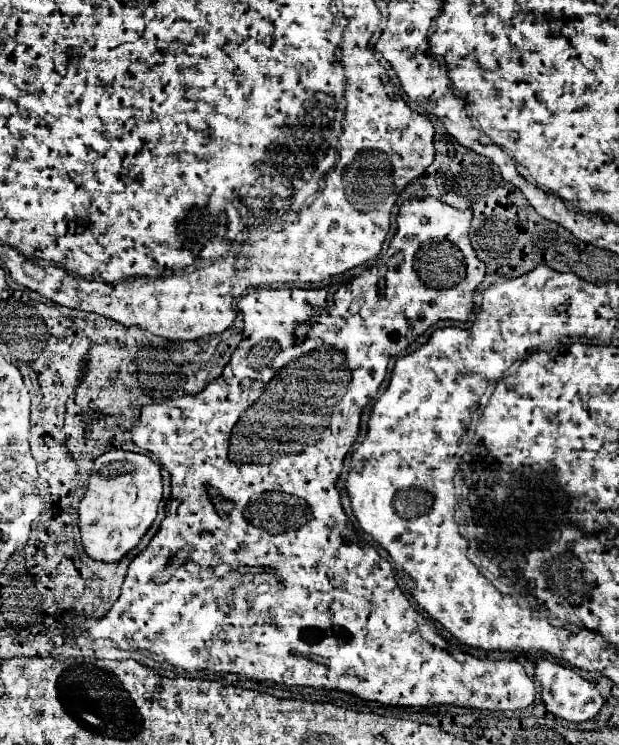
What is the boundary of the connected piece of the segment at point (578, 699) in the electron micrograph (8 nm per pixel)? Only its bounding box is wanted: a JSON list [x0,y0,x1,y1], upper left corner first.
[535,660,603,722]

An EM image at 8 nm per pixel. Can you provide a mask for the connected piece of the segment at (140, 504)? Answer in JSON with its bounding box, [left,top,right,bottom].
[79,450,163,562]

